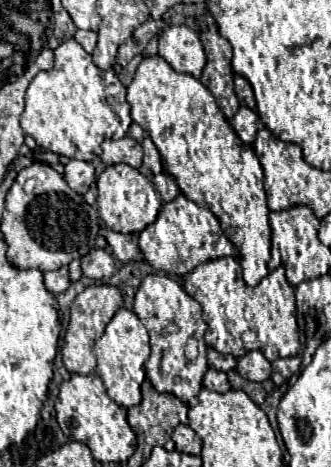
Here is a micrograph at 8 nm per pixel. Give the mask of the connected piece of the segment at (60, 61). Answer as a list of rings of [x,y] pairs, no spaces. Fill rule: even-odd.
[[[74,38],[62,42],[54,54],[54,68],[38,72],[26,90],[26,108],[20,116],[20,126],[46,152],[92,162],[102,154],[100,144],[106,138],[124,138],[132,124],[126,86],[112,68],[100,70]]]

